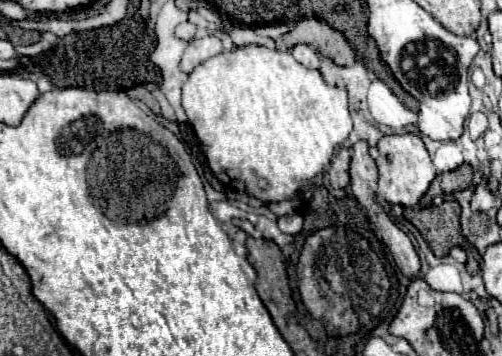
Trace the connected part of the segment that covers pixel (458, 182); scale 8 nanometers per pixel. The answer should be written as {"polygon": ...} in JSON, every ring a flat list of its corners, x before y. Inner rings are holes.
{"polygon":[[463,164,457,170,439,174,439,182,441,182,441,188,445,190,445,194,453,194,453,192,459,192,459,190,465,190,473,182,473,168,469,164]]}

